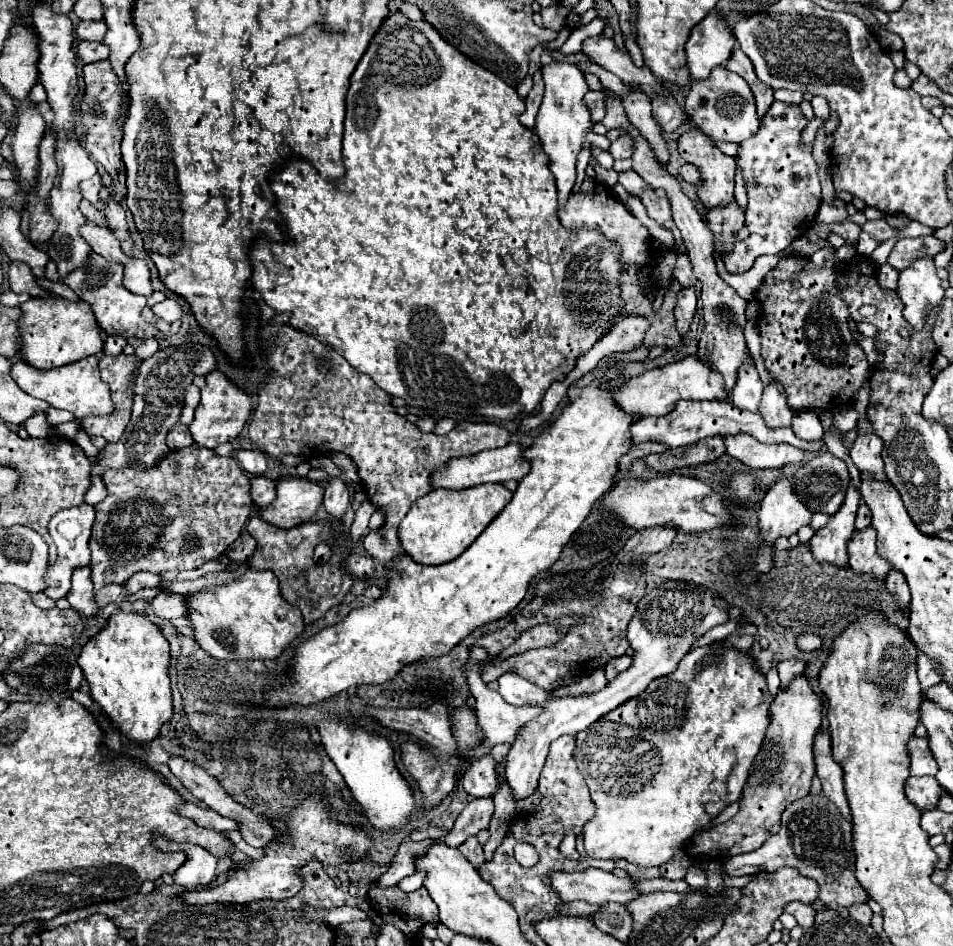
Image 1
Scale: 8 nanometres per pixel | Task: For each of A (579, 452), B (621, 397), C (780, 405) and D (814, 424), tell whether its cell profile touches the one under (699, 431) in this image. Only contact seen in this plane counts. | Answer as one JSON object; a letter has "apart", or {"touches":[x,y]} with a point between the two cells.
{"A":{"touches":[630,431]},"B":{"touches":[677,402]},"C":{"touches":[770,427]},"D":{"touches":[803,439]}}

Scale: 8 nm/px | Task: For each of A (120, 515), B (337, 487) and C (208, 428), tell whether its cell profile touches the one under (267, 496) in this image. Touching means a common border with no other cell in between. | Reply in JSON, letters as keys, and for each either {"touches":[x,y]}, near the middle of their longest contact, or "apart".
{"A":{"touches":[250,493]},"B":"apart","C":"apart"}

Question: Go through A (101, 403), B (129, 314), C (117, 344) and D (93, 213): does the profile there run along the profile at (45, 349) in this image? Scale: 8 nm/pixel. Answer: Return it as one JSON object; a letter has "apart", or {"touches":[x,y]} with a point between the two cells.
{"A":{"touches":[55,367]},"B":{"touches":[94,316]},"C":{"touches":[102,345]},"D":"apart"}

